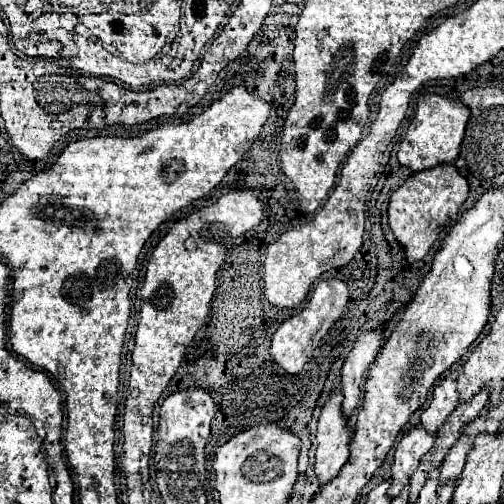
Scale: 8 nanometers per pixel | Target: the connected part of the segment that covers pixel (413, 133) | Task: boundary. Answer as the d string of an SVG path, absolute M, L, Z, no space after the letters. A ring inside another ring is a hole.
M424 93L418 97L416 115L406 129L404 141L398 149L400 165L410 167L412 171L430 169L438 163L452 163L460 153L460 143L464 139L464 129L470 119L470 109L462 101L446 99L436 93Z

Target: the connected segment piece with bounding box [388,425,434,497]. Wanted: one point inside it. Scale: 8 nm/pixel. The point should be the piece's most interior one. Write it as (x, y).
(416, 442)

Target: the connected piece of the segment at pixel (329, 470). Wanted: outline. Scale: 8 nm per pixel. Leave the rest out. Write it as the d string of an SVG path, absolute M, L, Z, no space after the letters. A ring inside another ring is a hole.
M334 389L328 395L326 405L322 407L318 419L318 433L316 433L318 445L316 445L314 469L320 485L326 485L330 479L334 479L350 457L348 447L352 431L340 407L342 407L342 391Z

